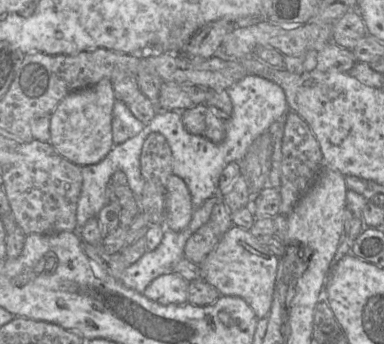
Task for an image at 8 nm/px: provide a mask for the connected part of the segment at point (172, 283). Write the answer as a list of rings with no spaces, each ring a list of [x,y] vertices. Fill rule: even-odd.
[[[175,272],[155,278],[142,293],[146,298],[161,305],[185,304],[189,282]]]

